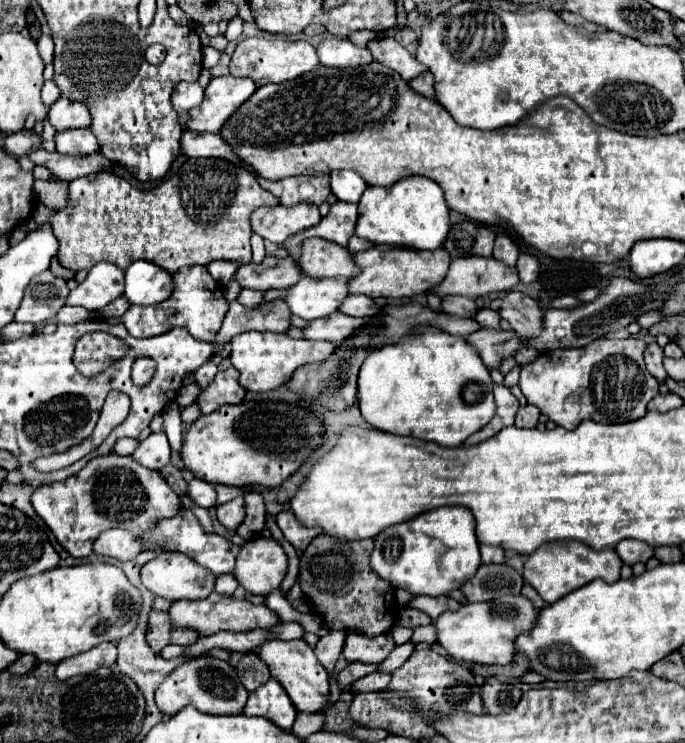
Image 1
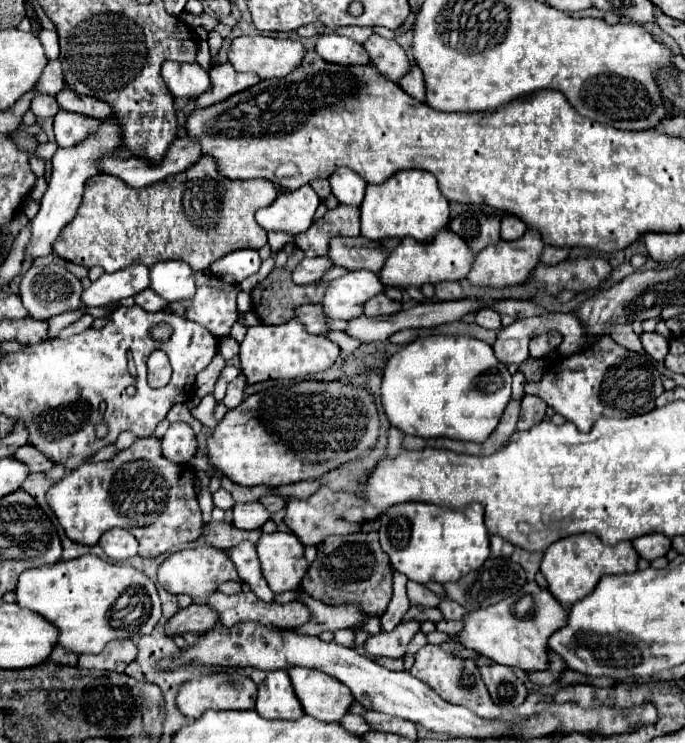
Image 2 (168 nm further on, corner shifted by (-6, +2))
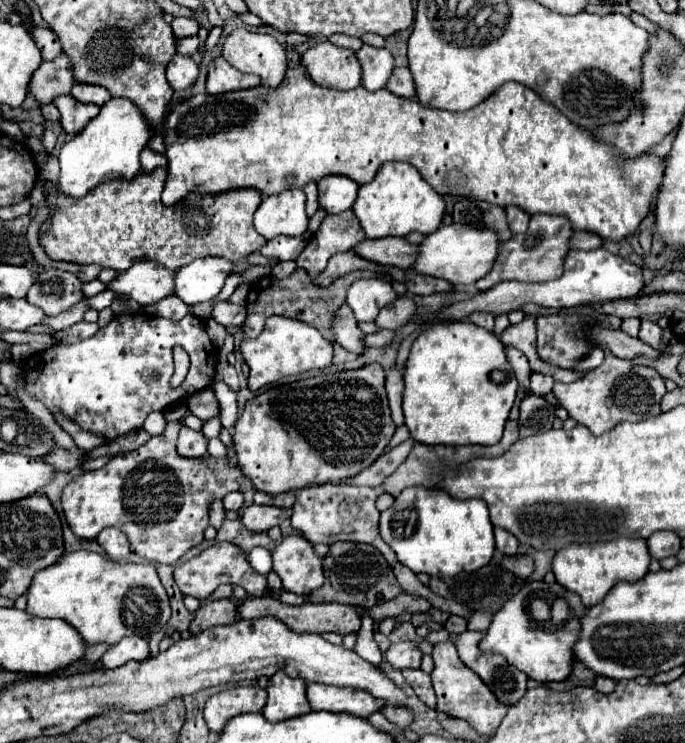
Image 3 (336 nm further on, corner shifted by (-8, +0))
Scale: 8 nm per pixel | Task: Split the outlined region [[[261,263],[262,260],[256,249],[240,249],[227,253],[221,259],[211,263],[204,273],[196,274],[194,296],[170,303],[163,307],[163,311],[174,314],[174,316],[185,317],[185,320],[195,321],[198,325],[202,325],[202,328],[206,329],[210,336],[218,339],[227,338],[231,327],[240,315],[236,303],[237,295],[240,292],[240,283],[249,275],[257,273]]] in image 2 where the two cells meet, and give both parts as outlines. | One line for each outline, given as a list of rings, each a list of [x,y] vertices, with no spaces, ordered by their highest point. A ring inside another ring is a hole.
[[[240,249],[227,253],[208,268],[208,272],[231,284],[240,284],[243,279],[259,271],[262,260],[256,249]]]
[[[208,272],[197,273],[194,277],[196,290],[194,296],[170,303],[163,307],[166,313],[174,314],[174,316],[185,317],[185,320],[195,321],[198,325],[209,332],[210,336],[215,338],[227,338],[231,327],[237,321],[240,313],[237,308],[236,298],[240,292],[240,284],[231,284],[223,281],[220,277],[216,277]]]

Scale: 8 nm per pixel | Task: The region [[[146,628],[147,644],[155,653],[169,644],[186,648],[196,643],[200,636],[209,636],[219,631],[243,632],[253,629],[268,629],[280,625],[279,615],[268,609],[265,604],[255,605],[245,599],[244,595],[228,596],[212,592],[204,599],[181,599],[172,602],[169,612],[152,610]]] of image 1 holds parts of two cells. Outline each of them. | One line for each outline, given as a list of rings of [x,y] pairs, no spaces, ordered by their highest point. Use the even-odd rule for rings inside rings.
[[[212,592],[204,599],[181,599],[172,602],[168,612],[172,627],[188,627],[195,630],[199,636],[209,636],[219,631],[243,632],[253,629],[268,629],[280,625],[279,615],[268,609],[265,604],[255,605],[245,599],[244,595],[228,596],[222,593]]]
[[[152,610],[150,613],[146,639],[153,652],[160,653],[164,647],[172,643],[186,648],[200,638],[198,632],[188,627],[172,627],[168,612]]]

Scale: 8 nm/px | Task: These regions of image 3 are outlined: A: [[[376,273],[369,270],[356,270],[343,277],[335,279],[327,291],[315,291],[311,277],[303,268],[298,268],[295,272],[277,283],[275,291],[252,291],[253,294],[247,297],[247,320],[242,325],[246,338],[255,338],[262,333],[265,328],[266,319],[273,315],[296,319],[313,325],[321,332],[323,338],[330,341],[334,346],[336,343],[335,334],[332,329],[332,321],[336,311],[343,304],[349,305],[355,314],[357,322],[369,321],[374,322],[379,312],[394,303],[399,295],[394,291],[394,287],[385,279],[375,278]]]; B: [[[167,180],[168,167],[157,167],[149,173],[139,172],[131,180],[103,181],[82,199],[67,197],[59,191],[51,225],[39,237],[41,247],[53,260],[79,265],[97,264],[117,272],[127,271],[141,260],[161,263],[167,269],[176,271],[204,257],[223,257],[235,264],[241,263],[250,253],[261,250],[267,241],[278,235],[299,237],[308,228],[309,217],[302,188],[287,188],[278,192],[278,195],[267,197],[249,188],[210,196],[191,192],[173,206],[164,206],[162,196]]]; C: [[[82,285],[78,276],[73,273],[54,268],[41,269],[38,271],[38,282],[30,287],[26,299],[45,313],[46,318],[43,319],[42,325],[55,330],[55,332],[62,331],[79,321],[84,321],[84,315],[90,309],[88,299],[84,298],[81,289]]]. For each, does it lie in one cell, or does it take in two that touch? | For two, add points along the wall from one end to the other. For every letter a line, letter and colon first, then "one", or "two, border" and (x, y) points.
A: two, border (374, 278), (362, 277), (356, 280), (347, 289), (346, 303)
B: two, border (263, 197), (254, 211), (253, 225), (267, 240)
C: two, border (84, 298), (81, 298), (59, 314), (46, 317)

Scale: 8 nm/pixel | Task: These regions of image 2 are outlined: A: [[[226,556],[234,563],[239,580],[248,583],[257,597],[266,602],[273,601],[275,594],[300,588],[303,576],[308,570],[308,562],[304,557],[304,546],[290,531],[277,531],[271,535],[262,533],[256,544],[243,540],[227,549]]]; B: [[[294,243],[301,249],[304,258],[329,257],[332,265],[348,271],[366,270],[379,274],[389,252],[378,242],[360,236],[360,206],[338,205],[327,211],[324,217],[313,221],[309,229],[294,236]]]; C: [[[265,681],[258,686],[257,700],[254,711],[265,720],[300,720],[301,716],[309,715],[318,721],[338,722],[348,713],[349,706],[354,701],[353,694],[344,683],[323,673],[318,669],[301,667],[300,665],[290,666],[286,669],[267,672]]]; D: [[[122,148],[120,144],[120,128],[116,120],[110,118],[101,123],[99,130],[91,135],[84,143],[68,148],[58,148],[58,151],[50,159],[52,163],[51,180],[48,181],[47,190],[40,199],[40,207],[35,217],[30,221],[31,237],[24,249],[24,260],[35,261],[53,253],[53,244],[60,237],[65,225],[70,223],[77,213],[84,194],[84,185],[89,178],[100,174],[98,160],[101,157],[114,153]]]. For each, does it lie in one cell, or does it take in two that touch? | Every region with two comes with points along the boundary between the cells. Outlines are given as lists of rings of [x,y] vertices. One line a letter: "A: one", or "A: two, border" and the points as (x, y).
A: two, border (256, 544), (255, 550), (260, 573), (265, 583), (276, 593)
B: two, border (359, 236), (334, 236), (327, 243), (324, 251), (325, 254)
C: two, border (287, 670), (286, 673), (294, 695), (306, 714)
D: one

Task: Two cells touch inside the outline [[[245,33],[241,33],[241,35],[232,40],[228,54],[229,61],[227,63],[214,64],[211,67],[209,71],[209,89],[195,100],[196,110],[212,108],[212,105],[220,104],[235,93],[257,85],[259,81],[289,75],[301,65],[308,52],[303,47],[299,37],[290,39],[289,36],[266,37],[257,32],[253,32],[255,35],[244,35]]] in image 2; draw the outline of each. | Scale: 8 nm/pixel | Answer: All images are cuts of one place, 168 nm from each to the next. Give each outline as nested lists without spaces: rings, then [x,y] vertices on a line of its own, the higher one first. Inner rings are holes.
[[[253,32],[255,35],[241,35],[236,36],[232,40],[231,48],[229,48],[229,61],[237,71],[245,73],[254,73],[262,80],[274,79],[285,77],[289,73],[297,69],[301,62],[304,61],[307,49],[303,47],[303,43],[299,37],[295,39],[288,37],[271,37],[260,35],[257,32]]]
[[[231,63],[214,64],[209,71],[210,84],[206,93],[195,100],[196,110],[212,108],[235,93],[249,89],[262,79],[254,73],[237,71]]]

